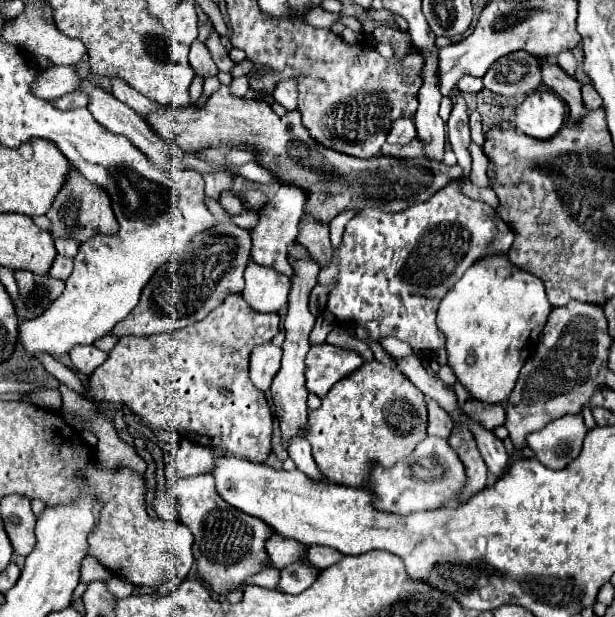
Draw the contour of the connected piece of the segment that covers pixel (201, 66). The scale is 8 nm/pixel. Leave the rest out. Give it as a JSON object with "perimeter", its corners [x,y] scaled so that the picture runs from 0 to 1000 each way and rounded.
{"perimeter":[[[315,66],[309,73],[309,105],[315,109],[319,122],[332,122],[332,125],[345,125],[345,122],[354,122],[354,109],[338,83],[338,76],[328,70],[328,66]]]}

